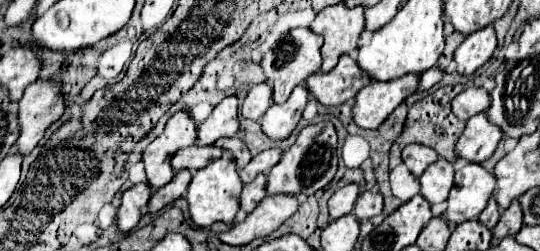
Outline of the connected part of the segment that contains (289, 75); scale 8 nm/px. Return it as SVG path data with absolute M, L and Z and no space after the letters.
M296 27L288 33L284 33L272 45L272 49L262 57L262 67L264 67L264 73L268 77L268 83L274 89L276 103L286 101L286 97L292 93L292 89L296 85L304 83L312 73L316 73L320 69L320 65L322 65L320 47L322 47L322 39L316 33L312 33L310 27Z

